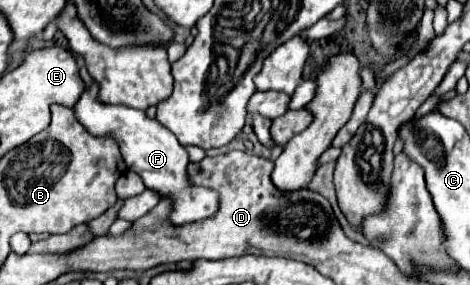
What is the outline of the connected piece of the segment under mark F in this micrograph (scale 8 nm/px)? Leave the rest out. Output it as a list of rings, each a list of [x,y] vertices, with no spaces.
[[[92,84],[92,88],[80,96],[78,104],[74,106],[76,118],[84,124],[84,128],[90,134],[94,136],[112,134],[116,138],[128,170],[136,172],[148,190],[154,190],[160,198],[168,198],[172,202],[172,212],[168,216],[168,222],[172,226],[180,226],[180,224],[190,224],[214,216],[220,206],[220,196],[210,188],[190,184],[186,174],[188,152],[184,150],[184,146],[178,144],[176,136],[172,136],[170,130],[162,128],[154,118],[150,120],[142,110],[98,102],[96,90],[98,86]]]

